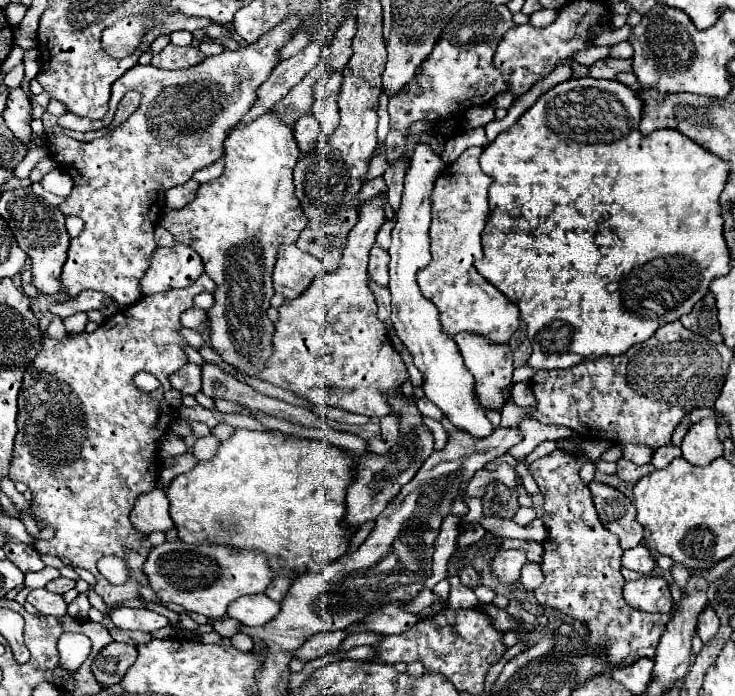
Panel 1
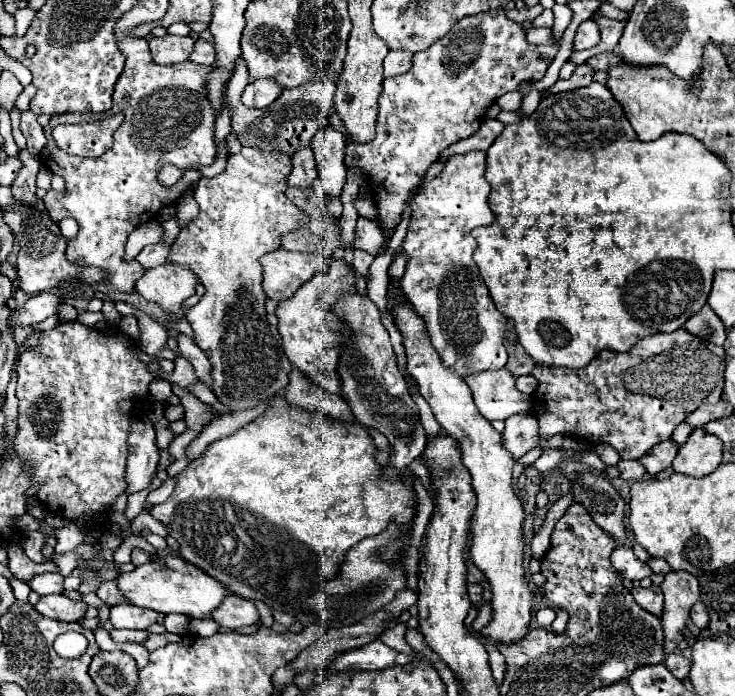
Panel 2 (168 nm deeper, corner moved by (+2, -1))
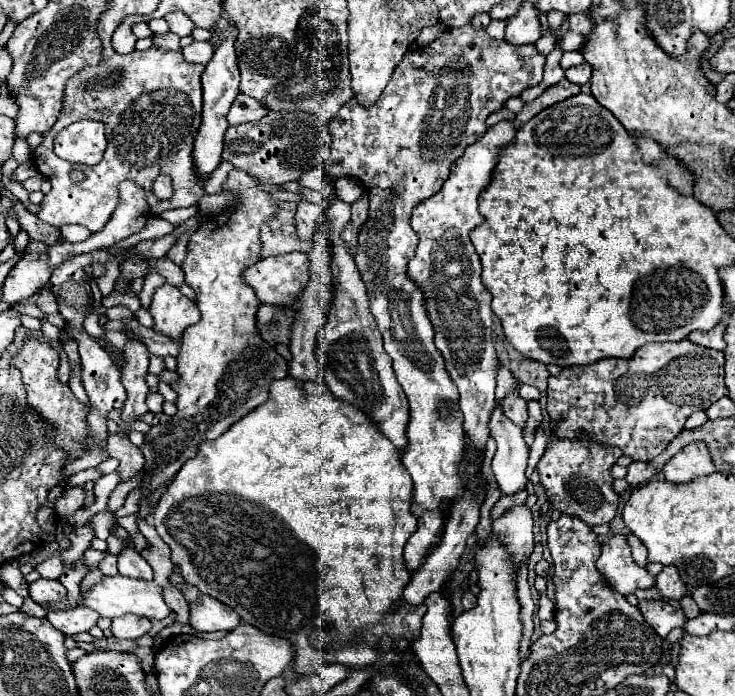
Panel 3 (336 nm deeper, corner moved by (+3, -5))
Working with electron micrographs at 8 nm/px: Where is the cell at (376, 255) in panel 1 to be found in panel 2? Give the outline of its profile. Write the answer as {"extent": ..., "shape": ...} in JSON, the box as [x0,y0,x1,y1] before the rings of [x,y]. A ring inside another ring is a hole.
{"extent":[355,216,383,256],"shape":[[[359,216],[357,228],[355,228],[355,248],[357,250],[365,250],[371,256],[377,256],[381,252],[381,248],[383,248],[383,234],[375,226],[375,222]]]}

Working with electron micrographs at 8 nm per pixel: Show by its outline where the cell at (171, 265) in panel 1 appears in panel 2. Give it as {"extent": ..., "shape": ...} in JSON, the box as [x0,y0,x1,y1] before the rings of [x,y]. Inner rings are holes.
{"extent":[135,262,199,316],"shape":[[[165,262],[161,266],[149,268],[135,284],[135,292],[145,300],[157,302],[173,316],[183,316],[181,304],[185,298],[195,294],[197,284],[199,278],[195,278],[193,270],[187,270],[185,266],[173,262]]]}

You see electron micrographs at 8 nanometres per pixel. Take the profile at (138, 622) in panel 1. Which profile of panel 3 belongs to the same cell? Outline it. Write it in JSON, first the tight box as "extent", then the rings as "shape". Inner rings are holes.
{"extent":[112,614,152,640],"shape":[[[132,614],[112,620],[112,636],[124,638],[124,640],[136,640],[136,638],[148,634],[150,628],[152,628],[152,622],[148,618],[138,618]]]}

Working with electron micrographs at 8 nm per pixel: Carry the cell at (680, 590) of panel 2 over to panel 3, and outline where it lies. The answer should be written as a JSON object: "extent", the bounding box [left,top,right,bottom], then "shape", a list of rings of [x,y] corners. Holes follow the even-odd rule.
{"extent":[656,566,688,600],"shape":[[[664,566],[664,570],[656,576],[656,588],[670,600],[680,600],[688,590],[680,580],[676,566]]]}

